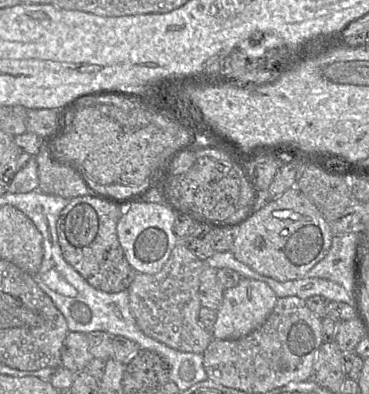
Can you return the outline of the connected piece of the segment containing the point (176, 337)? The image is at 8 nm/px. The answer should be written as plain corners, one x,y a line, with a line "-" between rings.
179,240
169,259
156,274
136,273
127,289
130,311
142,332
181,352
203,354
213,336
199,322
200,274
204,262

